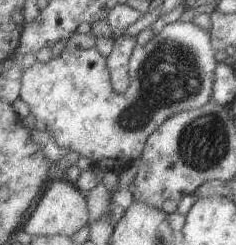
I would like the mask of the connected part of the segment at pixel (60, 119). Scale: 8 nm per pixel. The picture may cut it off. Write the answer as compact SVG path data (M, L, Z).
M175 20L165 24L144 45L135 44L127 64L129 84L119 95L110 86L105 57L95 47L83 50L67 45L56 59L50 58L47 63L36 60L21 73L19 99L29 107L29 113L36 117L38 125L50 132L58 147L76 151L98 168L136 163L146 138L162 121L179 111L200 107L212 99L217 47L211 43L210 32L191 21Z

